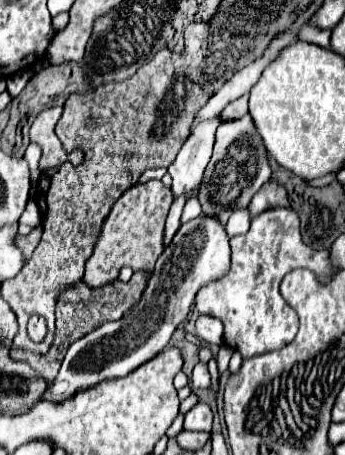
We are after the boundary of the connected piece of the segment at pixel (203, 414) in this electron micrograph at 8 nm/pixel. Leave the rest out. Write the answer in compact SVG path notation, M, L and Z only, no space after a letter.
M196 403L184 417L184 429L190 431L212 431L212 409L206 403Z

